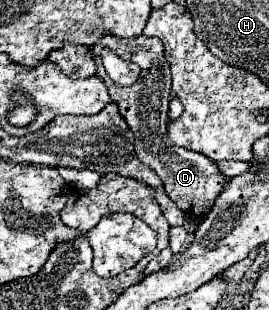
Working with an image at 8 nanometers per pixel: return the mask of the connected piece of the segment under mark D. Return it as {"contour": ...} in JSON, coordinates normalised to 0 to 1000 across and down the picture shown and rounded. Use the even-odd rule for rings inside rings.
{"contour":[[[532,113],[494,132],[375,119],[375,145],[346,152],[346,177],[368,210],[361,248],[375,248],[383,268],[398,274],[413,319],[442,339],[442,365],[465,377],[472,403],[502,435],[502,494],[517,519],[539,526],[561,552],[576,552],[576,565],[606,584],[613,623],[680,687],[695,687],[710,706],[747,706],[792,668],[792,648],[807,642],[807,629],[822,623],[822,610],[844,597],[851,577],[814,558],[807,532],[777,506],[636,468],[636,448],[621,435],[636,229],[628,229],[628,203],[613,190],[599,132],[584,132],[576,119],[532,119]],[[390,152],[428,165],[435,177],[480,177],[480,190],[494,190],[524,216],[524,242],[487,281],[442,287],[442,274],[420,268],[413,248],[390,235],[390,216],[375,210],[375,165]]]}

